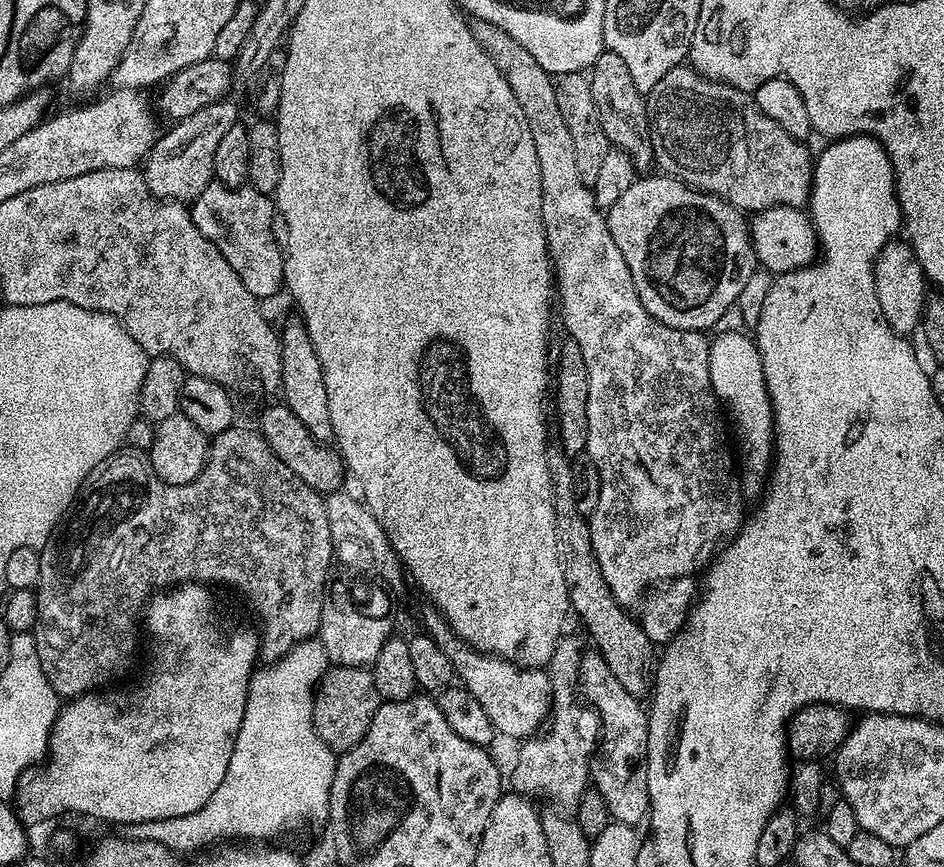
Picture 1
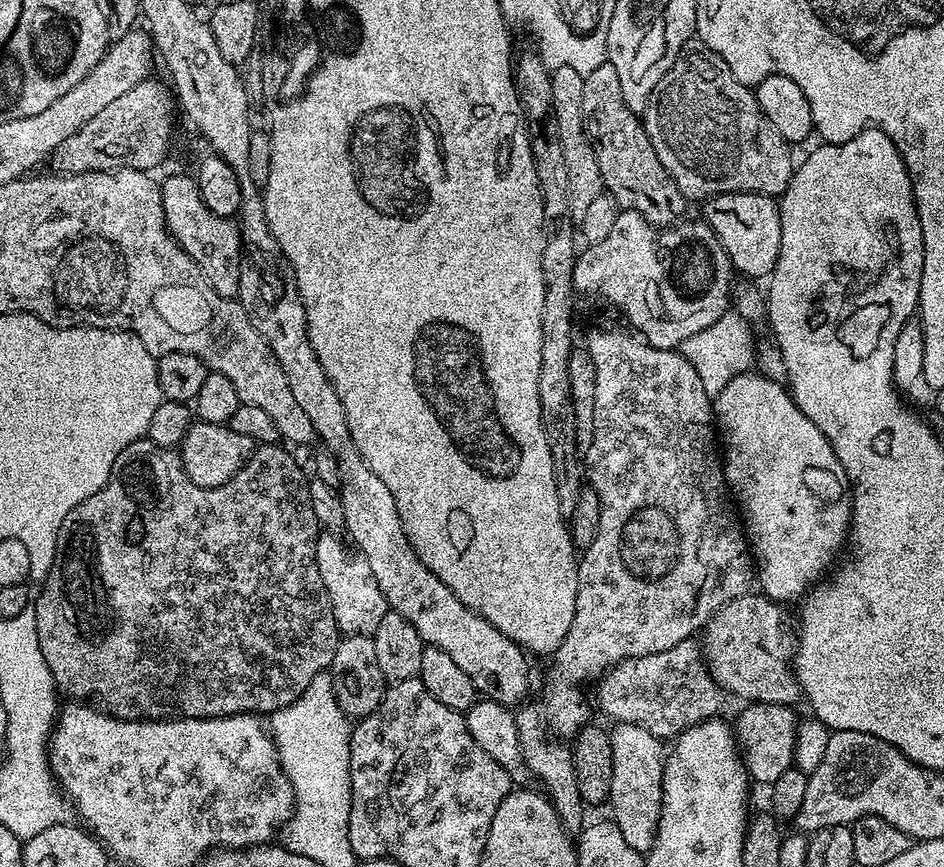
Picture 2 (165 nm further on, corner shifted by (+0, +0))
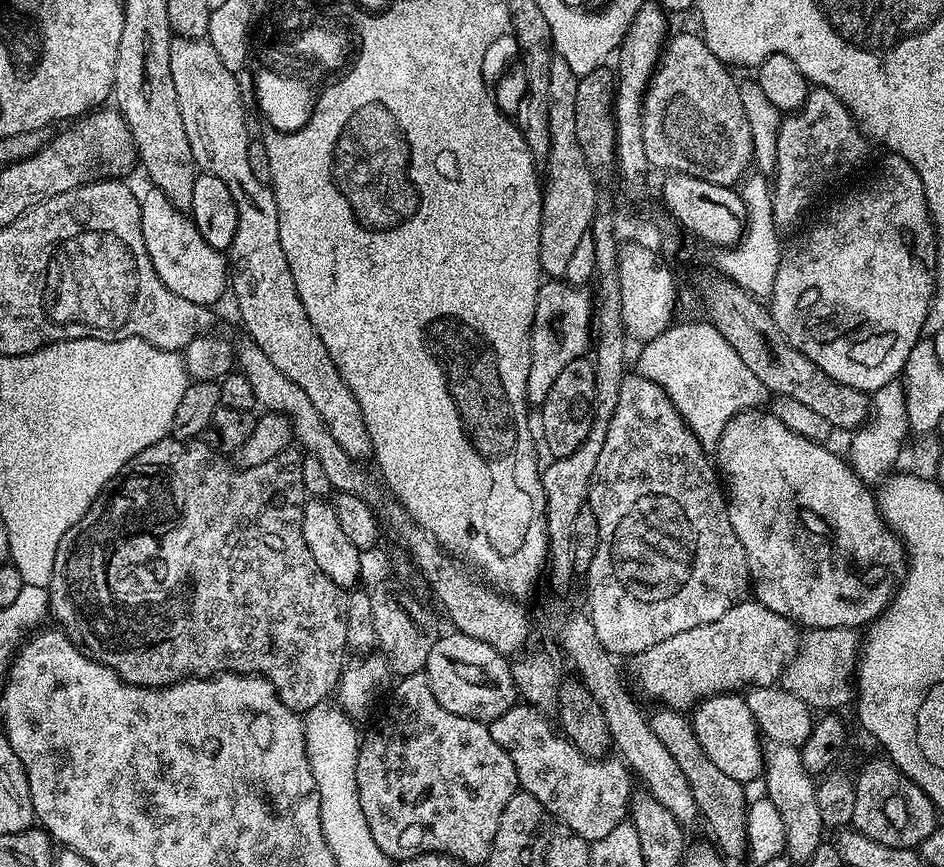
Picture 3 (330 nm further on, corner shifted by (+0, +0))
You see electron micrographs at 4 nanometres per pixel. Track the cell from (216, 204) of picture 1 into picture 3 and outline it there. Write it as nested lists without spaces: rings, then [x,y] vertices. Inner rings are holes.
[[[154,187],[147,189],[148,193],[140,196],[140,217],[142,218],[142,238],[146,241],[146,252],[150,254],[150,262],[162,278],[166,290],[174,290],[178,298],[186,298],[186,302],[194,302],[205,306],[216,306],[216,303],[223,298],[224,292],[230,288],[230,264],[225,253],[214,250],[202,234],[198,234],[198,226],[194,226],[191,215],[185,214],[181,209],[176,208],[162,194],[162,190]]]

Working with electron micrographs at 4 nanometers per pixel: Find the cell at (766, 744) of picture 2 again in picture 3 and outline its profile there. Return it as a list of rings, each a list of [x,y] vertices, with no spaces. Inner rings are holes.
[[[725,694],[706,697],[691,713],[692,729],[706,750],[706,758],[725,774],[730,774],[738,783],[748,786],[751,780],[759,781],[764,775],[764,749],[760,728],[750,712],[747,699],[740,694]]]

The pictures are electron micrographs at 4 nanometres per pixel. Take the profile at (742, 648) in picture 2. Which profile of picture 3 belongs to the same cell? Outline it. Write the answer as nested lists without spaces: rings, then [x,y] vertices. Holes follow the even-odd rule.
[[[813,628],[801,639],[796,656],[782,675],[782,687],[790,694],[802,698],[813,710],[840,710],[843,704],[851,705],[854,700],[854,681],[858,657],[862,647],[862,636],[854,628]]]

